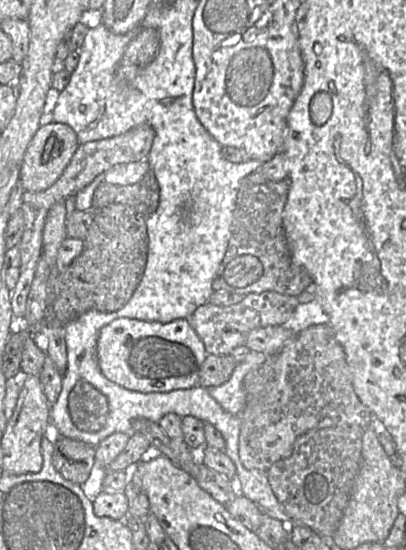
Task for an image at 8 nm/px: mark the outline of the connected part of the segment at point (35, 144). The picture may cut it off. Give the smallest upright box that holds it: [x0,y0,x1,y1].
[19,123,79,192]

